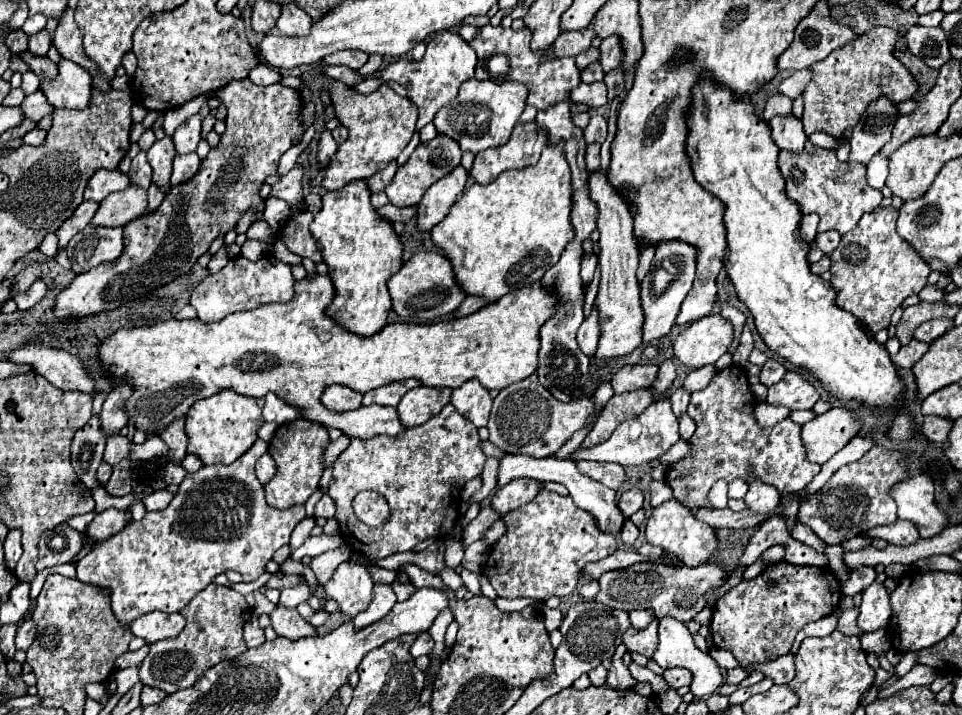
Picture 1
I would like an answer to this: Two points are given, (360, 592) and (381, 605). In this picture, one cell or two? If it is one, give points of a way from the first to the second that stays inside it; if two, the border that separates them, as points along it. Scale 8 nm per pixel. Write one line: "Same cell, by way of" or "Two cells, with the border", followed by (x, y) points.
Two cells, with the border (353, 620), (359, 613), (361, 613), (361, 611), (365, 611), (365, 609), (369, 607), (370, 602), (372, 601), (372, 592), (374, 584)

